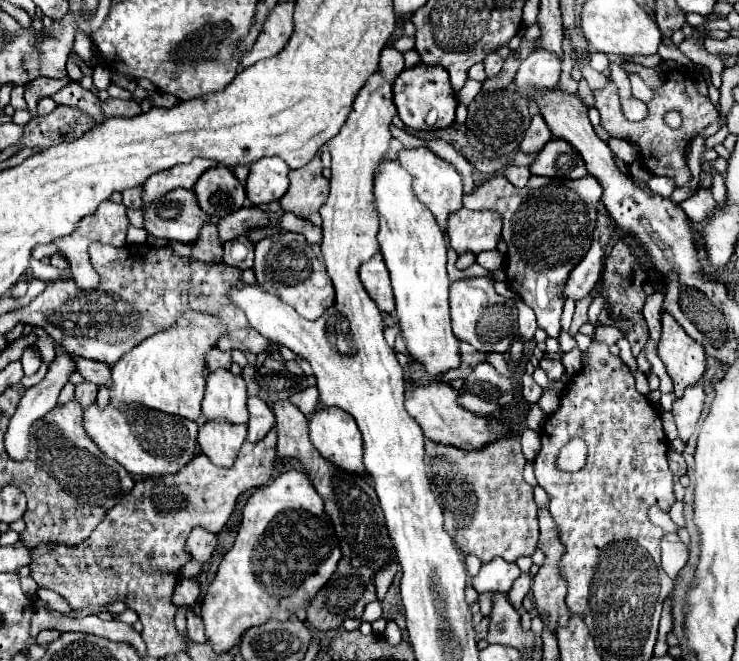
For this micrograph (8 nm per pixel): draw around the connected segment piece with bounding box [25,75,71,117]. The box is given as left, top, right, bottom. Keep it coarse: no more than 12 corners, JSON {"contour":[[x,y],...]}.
{"contour":[[35,79],[25,89],[25,101],[36,116],[39,97],[51,97],[69,83],[63,79]]}

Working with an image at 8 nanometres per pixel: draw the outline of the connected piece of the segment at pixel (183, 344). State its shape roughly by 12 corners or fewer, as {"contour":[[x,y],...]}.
{"contour":[[185,311],[123,355],[111,403],[201,419],[207,353],[227,333]]}

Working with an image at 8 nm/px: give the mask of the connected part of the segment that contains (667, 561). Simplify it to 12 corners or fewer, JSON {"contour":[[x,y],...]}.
{"contour":[[677,535],[661,543],[663,571],[671,579],[685,567],[689,551]]}

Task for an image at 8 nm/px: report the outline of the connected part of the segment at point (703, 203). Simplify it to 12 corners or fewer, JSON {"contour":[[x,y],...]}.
{"contour":[[699,189],[679,207],[687,217],[705,225],[715,209],[709,189]]}

